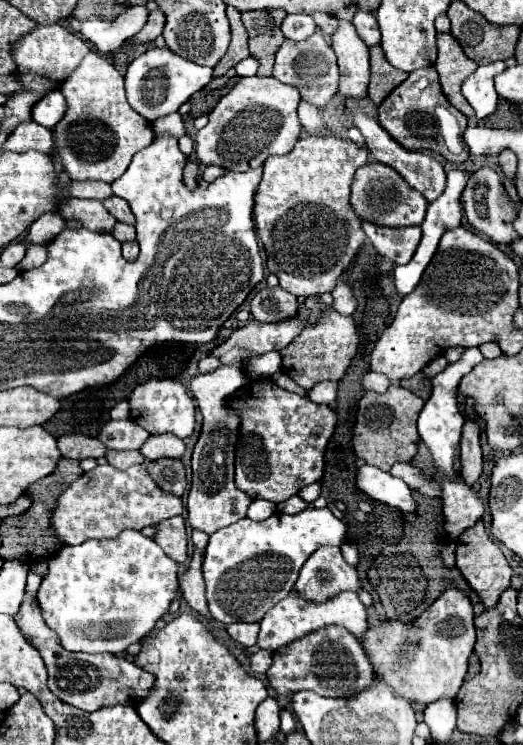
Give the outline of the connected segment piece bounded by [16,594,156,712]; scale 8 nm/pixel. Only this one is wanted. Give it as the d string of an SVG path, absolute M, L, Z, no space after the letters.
M26 594L22 600L20 612L16 616L16 624L20 626L26 640L38 648L38 652L46 664L46 670L48 670L50 692L70 706L76 706L86 712L96 712L104 706L116 706L116 704L134 706L134 704L140 704L140 700L144 700L144 696L148 696L148 692L154 686L156 678L150 672L136 666L134 662L130 662L128 658L118 658L108 652L104 652L104 654L66 652L58 644L54 632L50 632L46 628L40 608L38 608L38 602L30 594Z

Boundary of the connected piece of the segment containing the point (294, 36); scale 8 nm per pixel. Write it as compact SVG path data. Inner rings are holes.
M288 14L282 22L282 34L290 40L304 40L316 32L316 24L308 14Z

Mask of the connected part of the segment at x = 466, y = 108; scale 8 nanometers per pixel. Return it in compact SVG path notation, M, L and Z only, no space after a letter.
M438 32L436 38L438 38L438 60L436 60L434 68L438 70L442 92L446 94L448 102L454 108L458 108L464 116L474 118L472 106L462 96L460 86L478 68L478 64L464 54L458 40L452 38L448 32L446 34Z

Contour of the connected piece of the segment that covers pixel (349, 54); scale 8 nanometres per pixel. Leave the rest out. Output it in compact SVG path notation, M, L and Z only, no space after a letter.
M340 20L336 36L332 36L332 48L340 68L338 92L352 100L362 100L370 82L368 46L356 34L356 28L348 20Z

